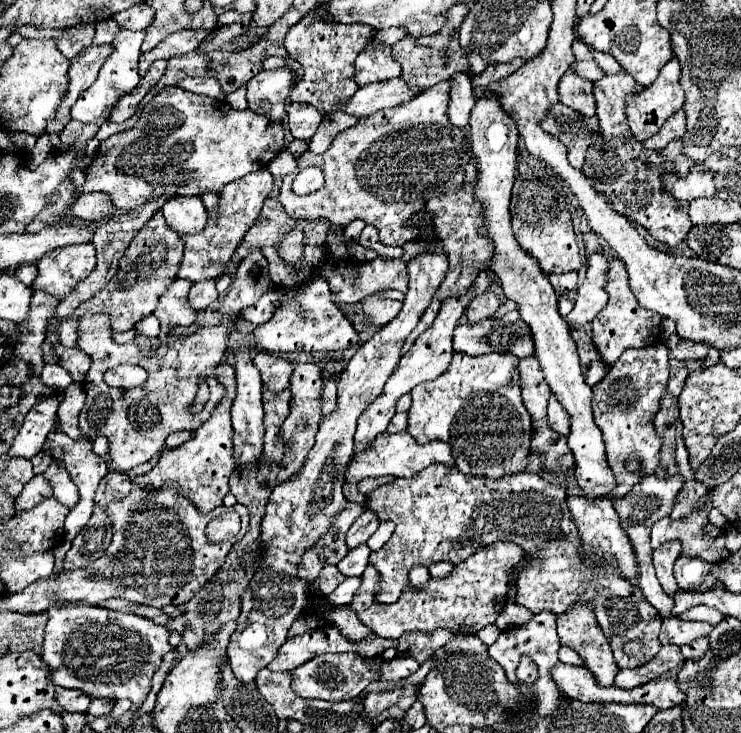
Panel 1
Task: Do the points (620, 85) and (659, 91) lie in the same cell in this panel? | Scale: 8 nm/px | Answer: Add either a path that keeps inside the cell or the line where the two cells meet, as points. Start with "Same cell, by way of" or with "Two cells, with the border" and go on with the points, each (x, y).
Two cells, with the border (633, 137), (628, 124), (625, 109), (628, 100), (632, 98), (635, 93), (638, 93), (640, 91), (640, 88)

